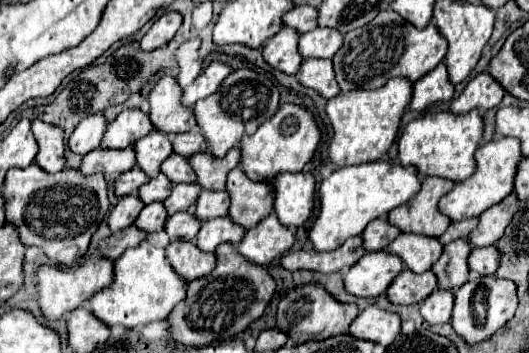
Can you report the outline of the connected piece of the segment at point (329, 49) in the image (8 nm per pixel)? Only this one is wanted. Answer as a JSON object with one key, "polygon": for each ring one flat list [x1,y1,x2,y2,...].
{"polygon":[[314,29,310,33,300,35,298,53,302,59,330,59,342,45,342,33,336,29]]}

